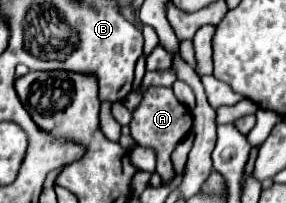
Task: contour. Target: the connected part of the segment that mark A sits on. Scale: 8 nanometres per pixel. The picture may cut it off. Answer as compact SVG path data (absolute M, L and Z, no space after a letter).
M150 88L144 94L140 106L132 114L130 130L132 130L132 138L138 146L152 148L156 152L156 172L160 174L162 182L174 180L176 172L174 172L174 164L170 160L170 154L192 130L192 114L184 104L180 104L176 100L176 96L172 94L172 88Z

